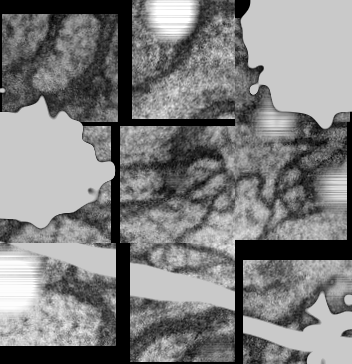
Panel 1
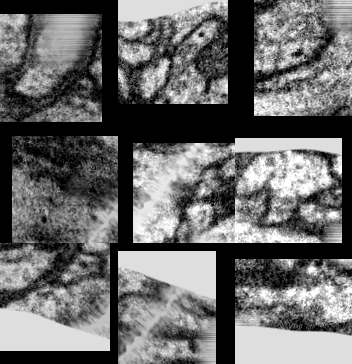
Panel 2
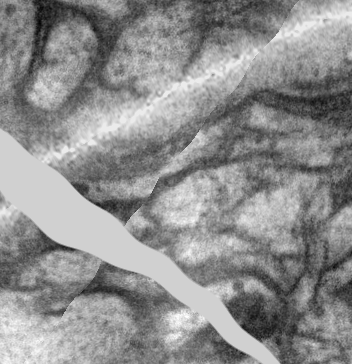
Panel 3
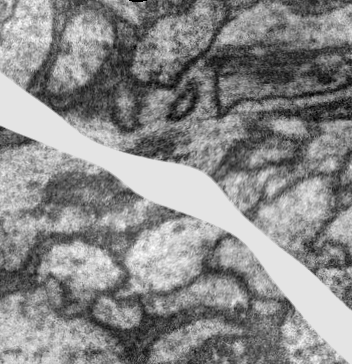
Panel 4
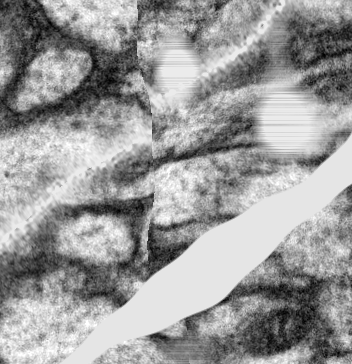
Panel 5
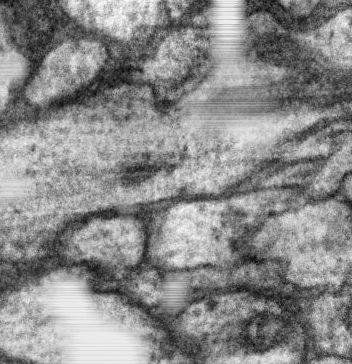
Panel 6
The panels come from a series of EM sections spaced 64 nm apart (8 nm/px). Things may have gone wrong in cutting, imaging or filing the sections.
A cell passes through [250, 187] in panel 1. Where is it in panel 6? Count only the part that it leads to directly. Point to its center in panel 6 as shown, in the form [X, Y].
[315, 244]

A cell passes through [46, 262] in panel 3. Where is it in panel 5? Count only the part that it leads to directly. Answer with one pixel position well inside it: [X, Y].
[101, 241]

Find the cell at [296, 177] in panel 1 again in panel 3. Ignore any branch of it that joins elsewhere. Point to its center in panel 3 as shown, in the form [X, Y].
[340, 169]

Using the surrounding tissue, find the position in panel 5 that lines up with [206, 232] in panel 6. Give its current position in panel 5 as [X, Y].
[191, 188]

